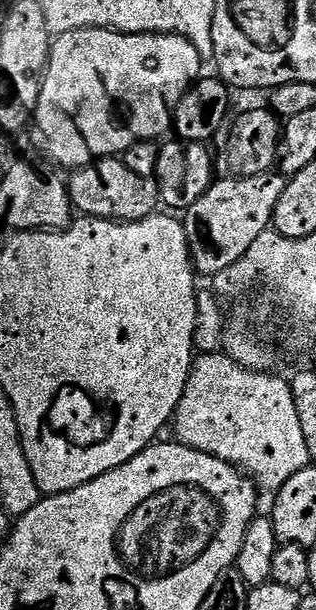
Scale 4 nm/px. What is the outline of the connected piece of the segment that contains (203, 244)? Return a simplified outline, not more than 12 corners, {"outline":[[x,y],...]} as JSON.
{"outline":[[218,179],[186,209],[192,265],[213,278],[270,229],[288,179]]}

